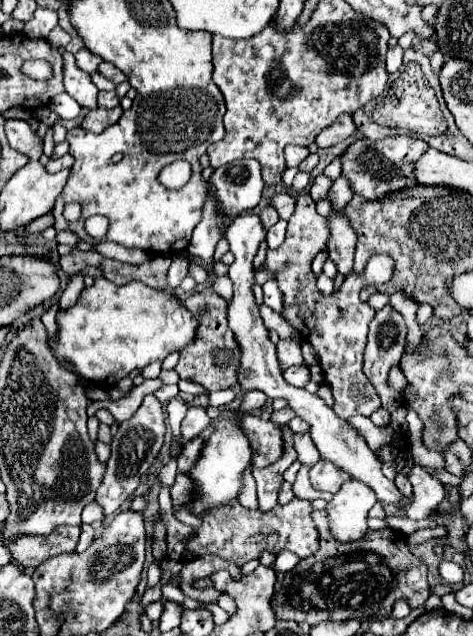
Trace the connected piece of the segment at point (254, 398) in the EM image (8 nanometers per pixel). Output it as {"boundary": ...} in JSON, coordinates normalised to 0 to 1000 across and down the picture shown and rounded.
{"boundary":[[[526,615],[514,627],[514,634],[522,634],[522,640],[535,640],[535,643],[548,643],[552,637],[560,637],[564,631],[564,621],[556,621],[552,615]]]}

